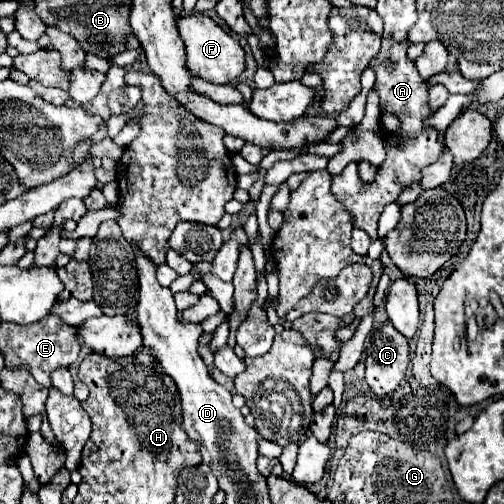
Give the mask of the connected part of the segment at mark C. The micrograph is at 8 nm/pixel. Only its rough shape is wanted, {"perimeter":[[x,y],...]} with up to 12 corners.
{"perimeter":[[390,324],[366,338],[366,382],[392,394],[408,368],[408,340]]}

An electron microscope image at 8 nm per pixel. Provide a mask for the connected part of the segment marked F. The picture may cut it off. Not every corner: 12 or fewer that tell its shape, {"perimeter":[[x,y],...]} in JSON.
{"perimeter":[[180,16],[188,68],[236,84],[244,50],[210,16]]}

